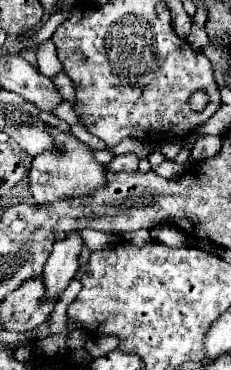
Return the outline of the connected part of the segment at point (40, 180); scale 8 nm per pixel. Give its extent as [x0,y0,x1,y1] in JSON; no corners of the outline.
[28,125,106,205]

